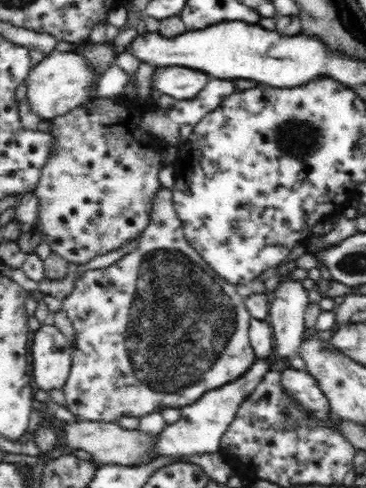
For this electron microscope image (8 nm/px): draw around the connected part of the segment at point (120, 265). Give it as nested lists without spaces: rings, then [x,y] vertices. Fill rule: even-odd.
[[[171,188],[156,191],[155,199],[152,199],[152,212],[150,223],[142,233],[135,250],[122,259],[110,265],[108,268],[90,269],[85,271],[78,280],[68,297],[62,298],[63,310],[72,322],[76,335],[76,347],[74,347],[74,363],[71,365],[70,375],[64,385],[64,399],[68,411],[87,422],[117,422],[122,416],[134,416],[140,418],[150,413],[160,412],[167,408],[182,408],[199,401],[205,394],[217,388],[223,387],[233,380],[246,375],[249,367],[256,361],[257,355],[250,342],[249,329],[250,312],[243,299],[236,292],[236,285],[222,279],[204,258],[187,242],[180,218],[177,217],[173,202]]]

